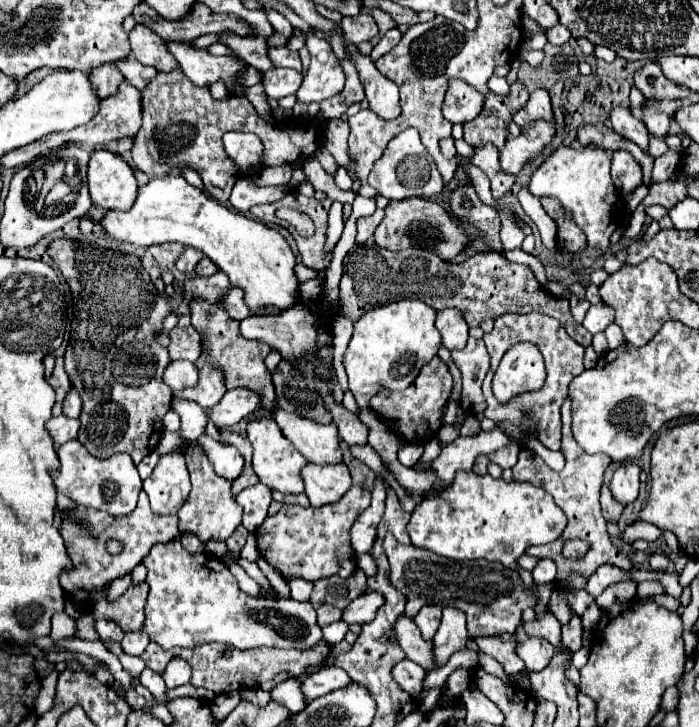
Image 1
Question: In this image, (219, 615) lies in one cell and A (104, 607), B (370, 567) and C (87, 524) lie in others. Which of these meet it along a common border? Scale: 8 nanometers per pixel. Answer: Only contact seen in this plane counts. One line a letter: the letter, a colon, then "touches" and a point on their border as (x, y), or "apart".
A: touches (145, 604)
B: apart
C: touches (155, 545)

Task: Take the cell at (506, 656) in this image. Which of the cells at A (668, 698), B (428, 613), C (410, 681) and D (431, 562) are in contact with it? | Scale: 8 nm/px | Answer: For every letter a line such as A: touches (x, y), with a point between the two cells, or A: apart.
A: apart
B: apart
C: apart
D: touches (487, 636)

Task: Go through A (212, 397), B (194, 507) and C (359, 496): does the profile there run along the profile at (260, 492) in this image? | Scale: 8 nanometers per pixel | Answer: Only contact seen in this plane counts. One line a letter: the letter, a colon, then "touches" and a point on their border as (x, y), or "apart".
A: apart
B: touches (241, 509)
C: touches (261, 525)

